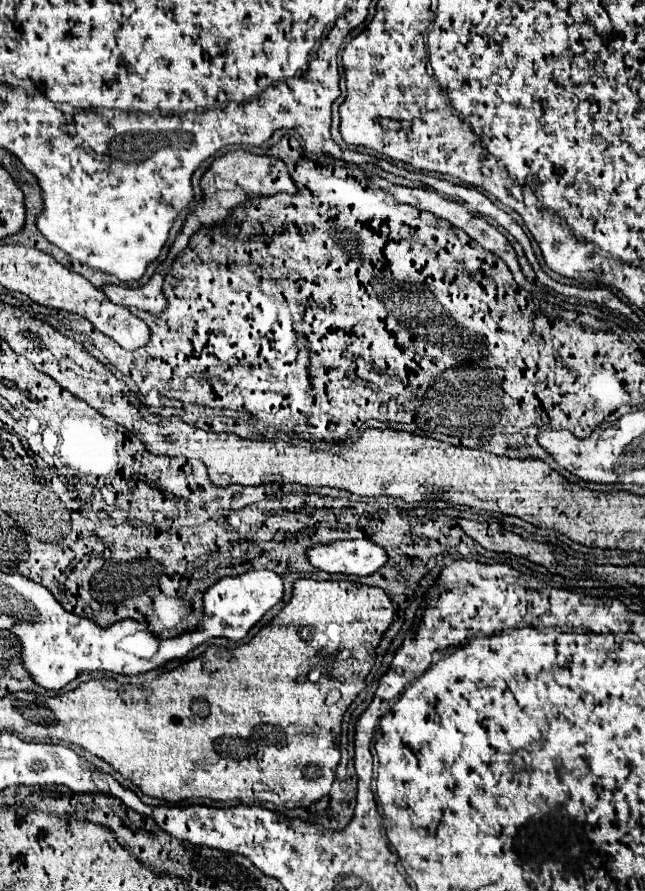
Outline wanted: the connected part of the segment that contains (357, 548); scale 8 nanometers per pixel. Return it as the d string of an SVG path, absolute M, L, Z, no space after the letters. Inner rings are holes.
M337 540L331 544L317 544L307 550L309 562L331 574L375 574L385 562L387 552L371 540Z

